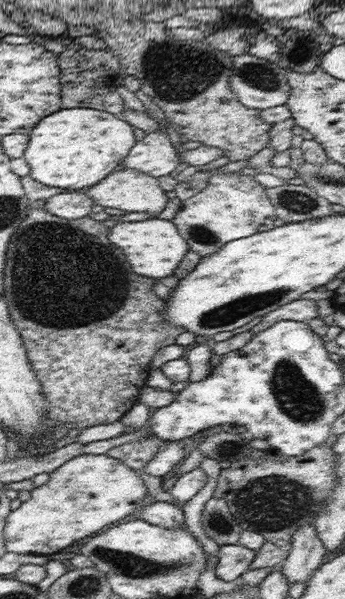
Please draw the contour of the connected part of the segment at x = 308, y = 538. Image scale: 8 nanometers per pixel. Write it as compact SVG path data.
M314 524L299 527L291 537L292 547L282 562L284 577L289 583L306 583L311 573L324 561L327 550L318 537Z

